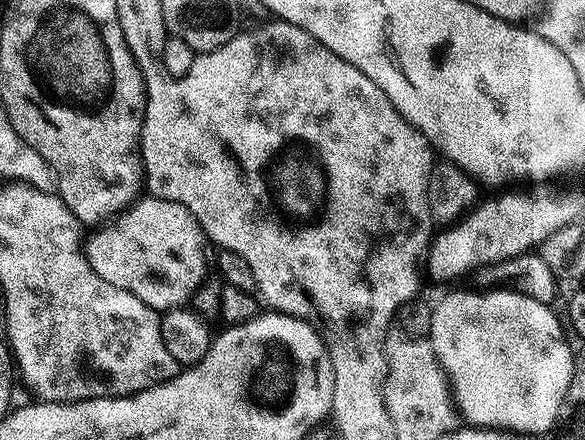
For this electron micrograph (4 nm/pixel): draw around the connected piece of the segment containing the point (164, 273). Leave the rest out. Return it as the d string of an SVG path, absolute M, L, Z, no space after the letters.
M145 195L93 232L84 244L84 256L94 274L118 290L130 290L148 308L169 310L187 305L209 275L210 252L208 256L204 249L204 232L194 214L178 202Z

